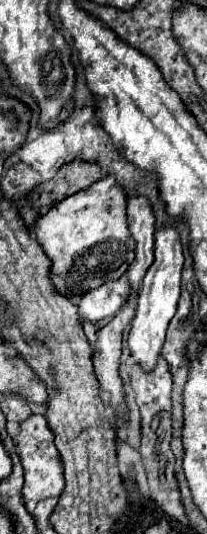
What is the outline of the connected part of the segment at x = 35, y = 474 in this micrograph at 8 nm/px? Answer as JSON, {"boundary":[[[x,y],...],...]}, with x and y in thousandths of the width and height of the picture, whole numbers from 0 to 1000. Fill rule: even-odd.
{"boundary":[[[150,777],[101,792],[101,811],[82,818],[82,837],[92,837],[92,856],[121,886],[121,908],[111,908],[111,934],[121,938],[198,938],[227,931],[285,931],[314,897],[304,897],[304,863],[295,852],[256,830],[256,811],[227,796],[227,785],[208,777]]]}

